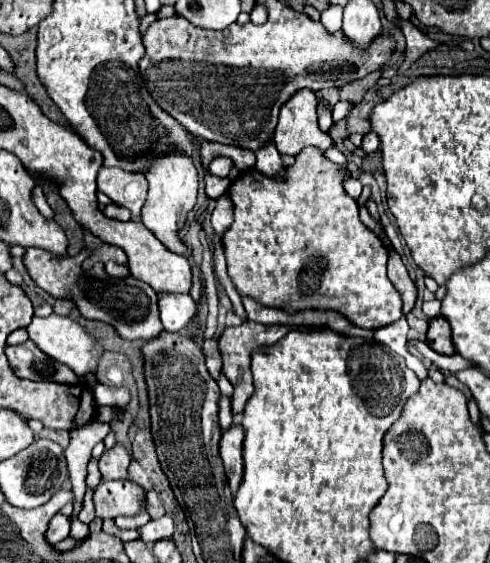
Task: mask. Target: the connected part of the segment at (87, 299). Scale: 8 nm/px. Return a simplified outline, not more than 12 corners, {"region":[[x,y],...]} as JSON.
{"region":[[28,248],[32,280],[124,340],[164,330],[158,294],[76,256]]}

